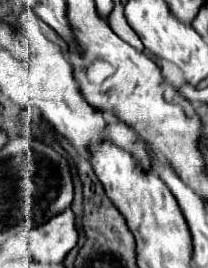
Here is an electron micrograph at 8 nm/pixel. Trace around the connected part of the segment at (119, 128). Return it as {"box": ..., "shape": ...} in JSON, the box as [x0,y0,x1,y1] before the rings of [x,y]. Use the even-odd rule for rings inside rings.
{"box":[108,123,136,151],"shape":[[[118,123],[116,127],[108,127],[108,141],[112,145],[118,145],[120,149],[128,151],[132,147],[132,143],[136,141],[136,133],[128,125]]]}

